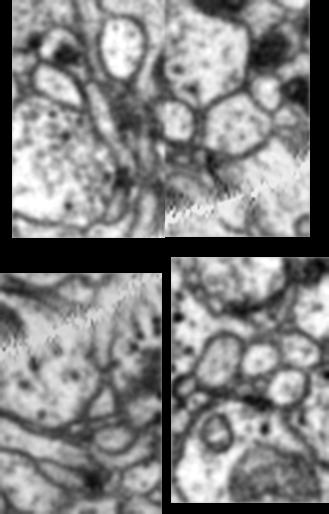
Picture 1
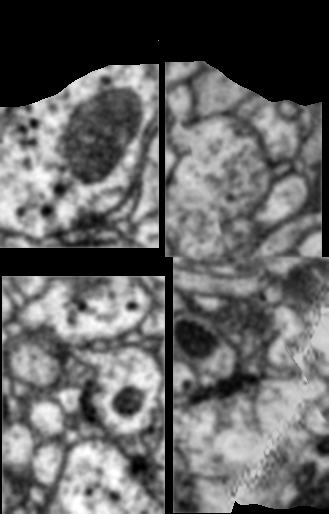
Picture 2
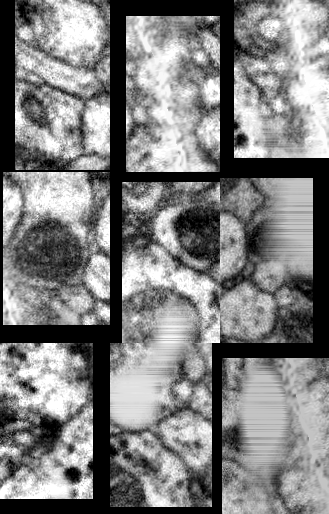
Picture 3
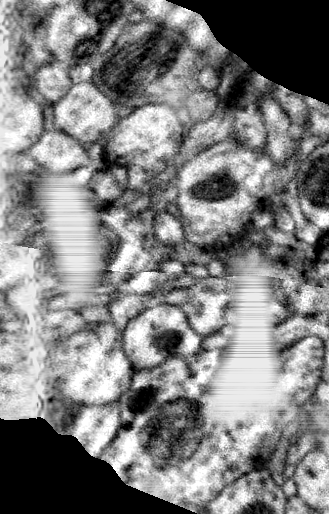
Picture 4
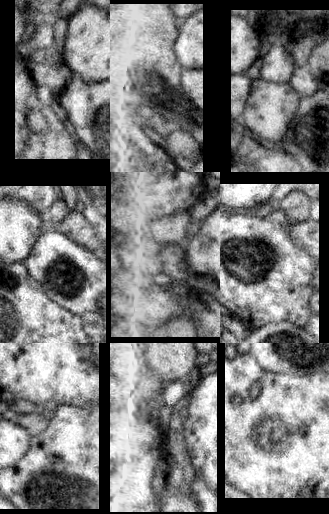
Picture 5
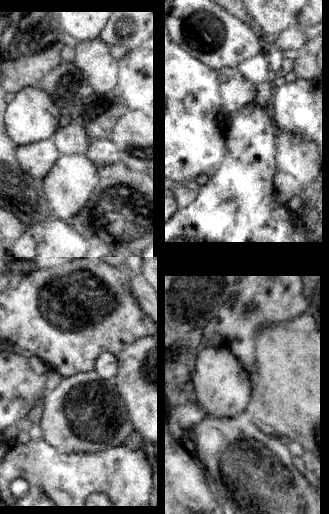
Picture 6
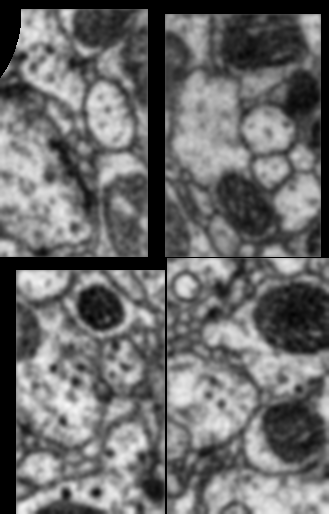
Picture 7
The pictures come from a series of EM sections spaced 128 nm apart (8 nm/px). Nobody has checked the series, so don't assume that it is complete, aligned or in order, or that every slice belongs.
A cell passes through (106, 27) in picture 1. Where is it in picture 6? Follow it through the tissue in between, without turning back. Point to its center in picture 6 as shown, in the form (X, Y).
(222, 385)

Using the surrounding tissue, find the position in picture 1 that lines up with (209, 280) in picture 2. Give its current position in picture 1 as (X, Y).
(139, 200)

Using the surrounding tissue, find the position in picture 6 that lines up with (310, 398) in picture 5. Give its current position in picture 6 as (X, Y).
(109, 475)

